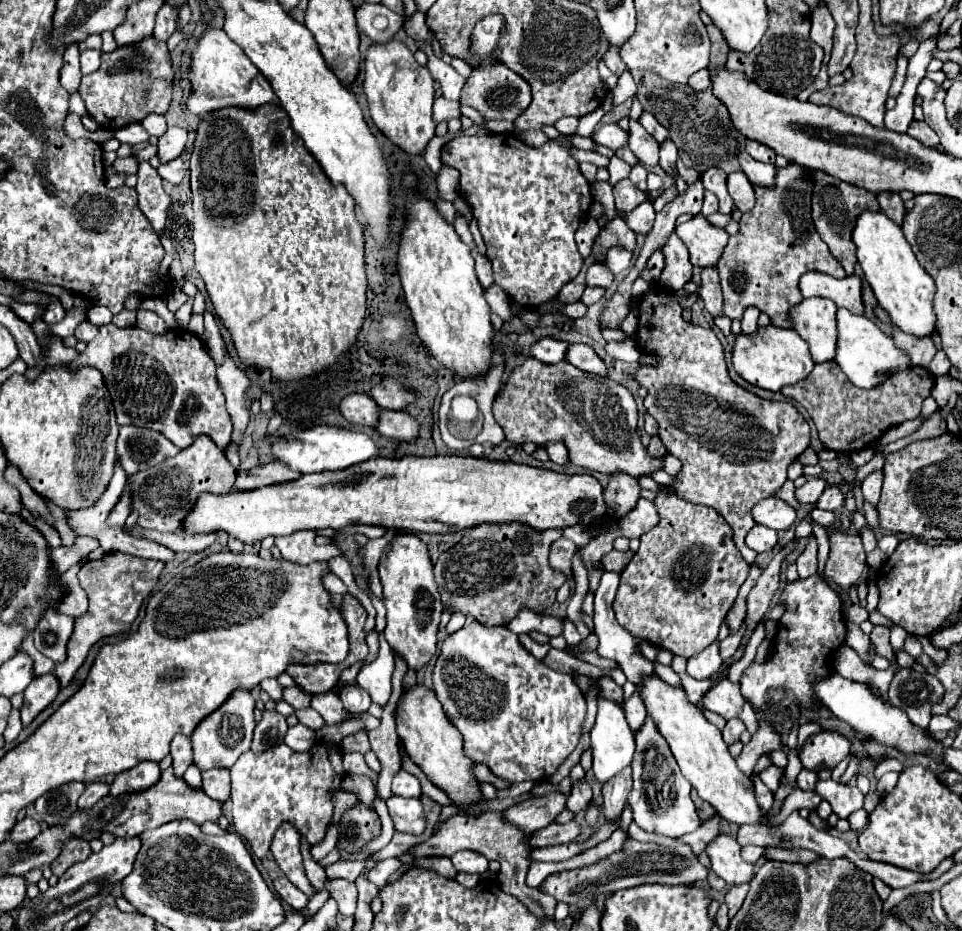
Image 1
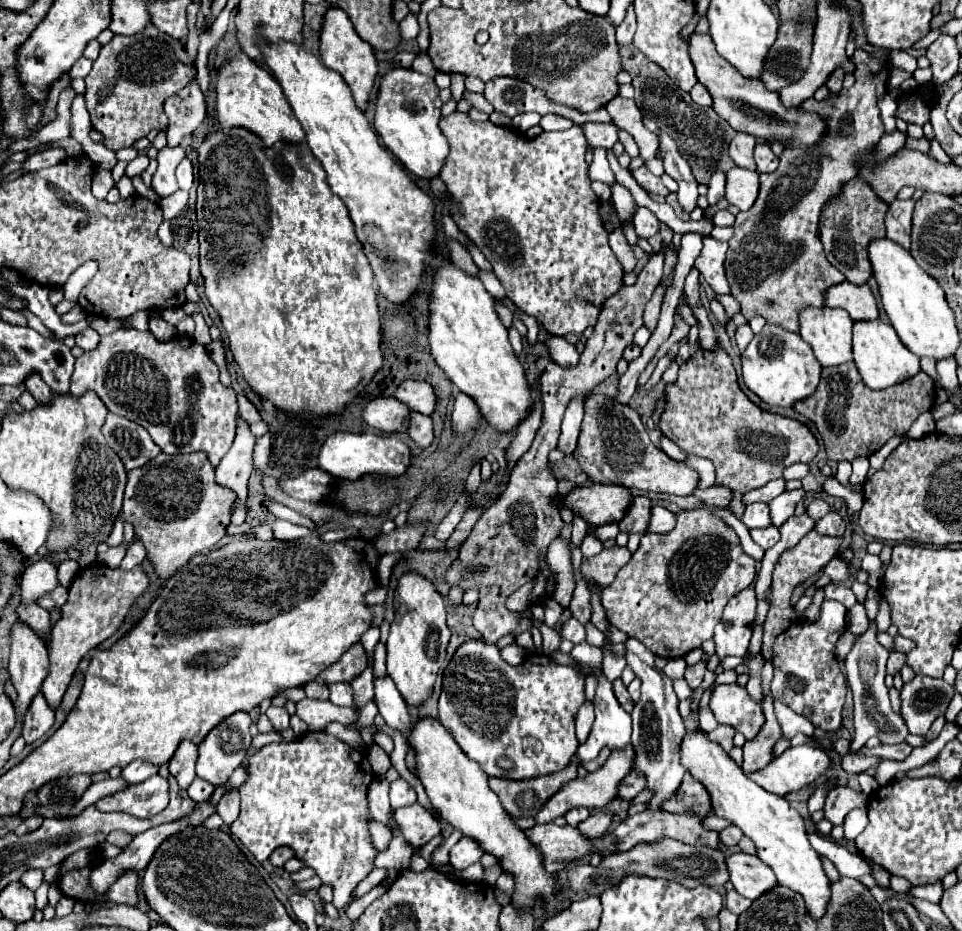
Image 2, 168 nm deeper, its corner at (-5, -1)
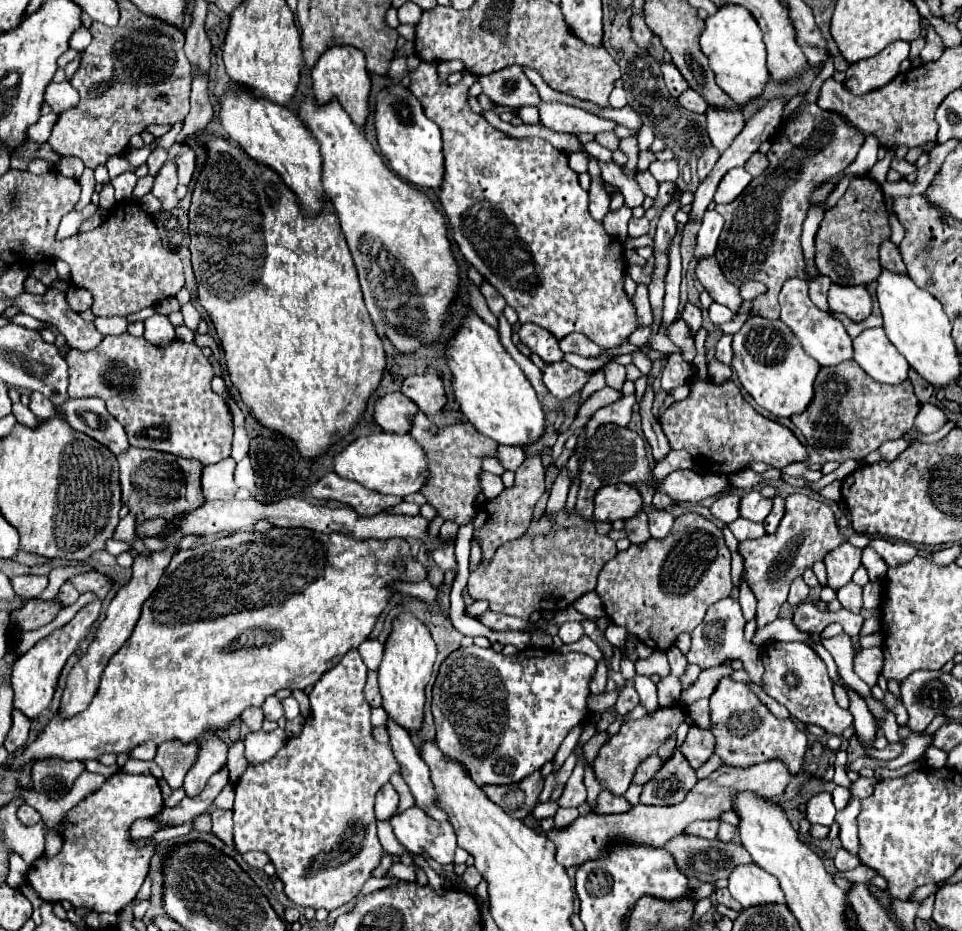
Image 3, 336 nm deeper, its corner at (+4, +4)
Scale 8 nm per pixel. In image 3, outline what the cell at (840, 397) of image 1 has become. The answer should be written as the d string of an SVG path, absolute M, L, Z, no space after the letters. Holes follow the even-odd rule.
M855 360L821 368L815 382L815 398L805 414L797 414L791 422L801 430L805 440L825 458L835 462L861 460L885 440L905 436L913 428L913 420L921 404L913 394L913 386L905 380L901 386L879 384L871 380Z

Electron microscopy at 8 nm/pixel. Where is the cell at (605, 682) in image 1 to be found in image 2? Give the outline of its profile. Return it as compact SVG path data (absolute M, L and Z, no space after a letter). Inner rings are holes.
M616 679L616 681L614 681L614 695L616 695L616 699L622 703L622 707L624 707L628 713L634 709L634 703L630 703L628 689L626 689L626 685L622 683L622 679Z

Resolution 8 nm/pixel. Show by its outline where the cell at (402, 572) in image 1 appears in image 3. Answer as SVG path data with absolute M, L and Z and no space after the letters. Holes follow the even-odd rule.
M401 614L393 632L385 644L383 662L379 666L379 688L383 694L383 710L387 716L405 728L409 734L419 732L423 726L423 706L425 706L425 686L433 672L433 662L437 656L435 642L429 634L429 628L419 622L413 614Z

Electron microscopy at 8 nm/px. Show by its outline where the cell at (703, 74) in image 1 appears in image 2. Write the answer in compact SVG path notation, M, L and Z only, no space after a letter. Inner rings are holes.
M696 83L696 85L692 87L690 97L692 97L698 105L712 105L712 97L710 97L710 93L706 91L706 87L704 87L702 83Z

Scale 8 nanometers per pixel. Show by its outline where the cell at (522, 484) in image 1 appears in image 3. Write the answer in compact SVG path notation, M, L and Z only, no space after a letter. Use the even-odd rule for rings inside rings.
M613 484L605 486L595 496L595 520L615 522L629 520L641 512L641 494L635 486L629 484Z

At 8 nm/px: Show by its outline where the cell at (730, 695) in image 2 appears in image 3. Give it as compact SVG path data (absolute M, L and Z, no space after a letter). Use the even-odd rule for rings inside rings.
M723 678L717 690L709 698L709 716L711 716L711 732L715 736L715 754L721 758L723 766L749 768L767 760L779 760L787 766L789 774L797 774L803 766L807 754L807 736L797 728L793 720L781 720L771 714L771 710L757 698L757 694L743 682L735 682L731 678Z

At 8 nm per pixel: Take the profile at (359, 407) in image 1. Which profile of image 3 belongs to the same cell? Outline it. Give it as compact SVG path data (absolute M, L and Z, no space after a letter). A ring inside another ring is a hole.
M391 392L377 400L375 422L391 434L407 434L413 426L413 418L419 412L417 404L401 392Z

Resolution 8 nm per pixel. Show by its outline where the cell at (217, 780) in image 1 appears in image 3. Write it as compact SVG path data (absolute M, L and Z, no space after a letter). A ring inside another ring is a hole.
M215 810L211 814L213 828L211 832L233 850L233 820L231 820L231 810Z

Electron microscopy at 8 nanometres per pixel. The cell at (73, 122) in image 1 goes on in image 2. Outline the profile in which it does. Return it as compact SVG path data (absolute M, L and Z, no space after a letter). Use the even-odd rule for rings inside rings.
M66 89L60 93L60 99L58 99L58 105L56 105L56 113L58 117L54 121L50 121L44 129L40 129L32 139L22 139L14 141L8 152L10 154L26 151L28 149L34 149L38 147L40 143L46 143L46 141L58 141L58 139L68 139L70 133L72 133L72 127L70 127L70 121L72 121L72 111L70 111L70 105L72 105L72 99L76 97L76 93L72 89Z

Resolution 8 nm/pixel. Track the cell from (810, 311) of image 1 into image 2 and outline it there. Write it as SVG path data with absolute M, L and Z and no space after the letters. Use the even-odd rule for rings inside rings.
M820 307L802 311L800 335L812 345L822 367L852 361L852 319L842 309Z

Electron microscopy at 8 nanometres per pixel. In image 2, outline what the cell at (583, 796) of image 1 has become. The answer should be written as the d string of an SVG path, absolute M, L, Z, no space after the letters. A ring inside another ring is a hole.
M578 807L578 809L566 813L566 821L568 821L568 825L576 827L576 825L582 823L584 819L588 819L588 815L590 815L590 809L586 809L586 807Z

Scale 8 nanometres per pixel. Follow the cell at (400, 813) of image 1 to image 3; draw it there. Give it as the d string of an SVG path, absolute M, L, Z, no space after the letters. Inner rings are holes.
M417 806L393 816L395 838L413 854L427 853L443 866L452 863L457 848L454 829L448 821L434 827L430 818L423 810L417 810Z

